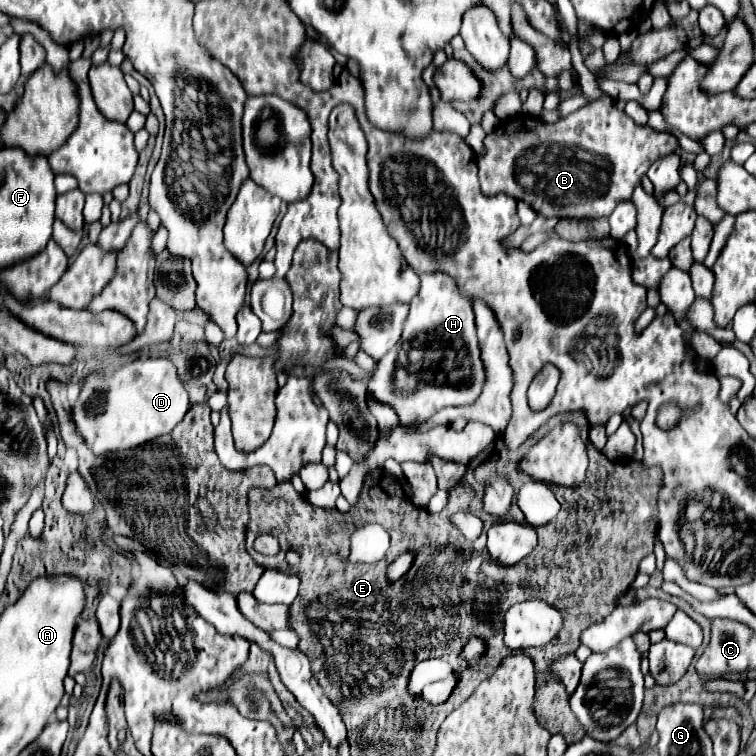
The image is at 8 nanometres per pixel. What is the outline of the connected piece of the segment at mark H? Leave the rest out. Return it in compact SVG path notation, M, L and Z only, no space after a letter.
M444 271L422 273L420 281L422 287L410 303L410 315L402 337L402 345L422 347L422 369L416 373L418 381L408 379L406 385L414 387L398 387L396 371L400 347L396 347L380 359L380 365L368 383L368 391L376 399L392 403L402 425L416 421L424 423L446 405L472 403L478 399L484 387L484 361L476 337L472 303L464 293L460 293L454 277Z

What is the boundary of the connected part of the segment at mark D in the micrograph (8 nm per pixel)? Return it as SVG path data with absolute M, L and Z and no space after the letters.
M140 357L132 363L122 365L114 373L102 373L102 371L92 371L90 375L84 377L80 395L76 399L76 405L72 409L72 419L76 423L76 431L84 437L88 447L96 453L110 453L110 451L124 451L132 449L136 445L142 445L146 441L152 441L160 435L170 433L184 417L184 413L190 409L190 399L182 383L178 381L176 369L170 359L166 357Z

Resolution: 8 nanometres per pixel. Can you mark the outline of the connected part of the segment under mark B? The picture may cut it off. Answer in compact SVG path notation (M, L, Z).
M602 97L556 123L544 123L530 115L514 117L486 135L484 147L486 153L478 157L484 195L512 195L546 217L596 219L608 217L616 201L632 195L650 165L680 145L670 133L634 123L614 107L610 97Z

